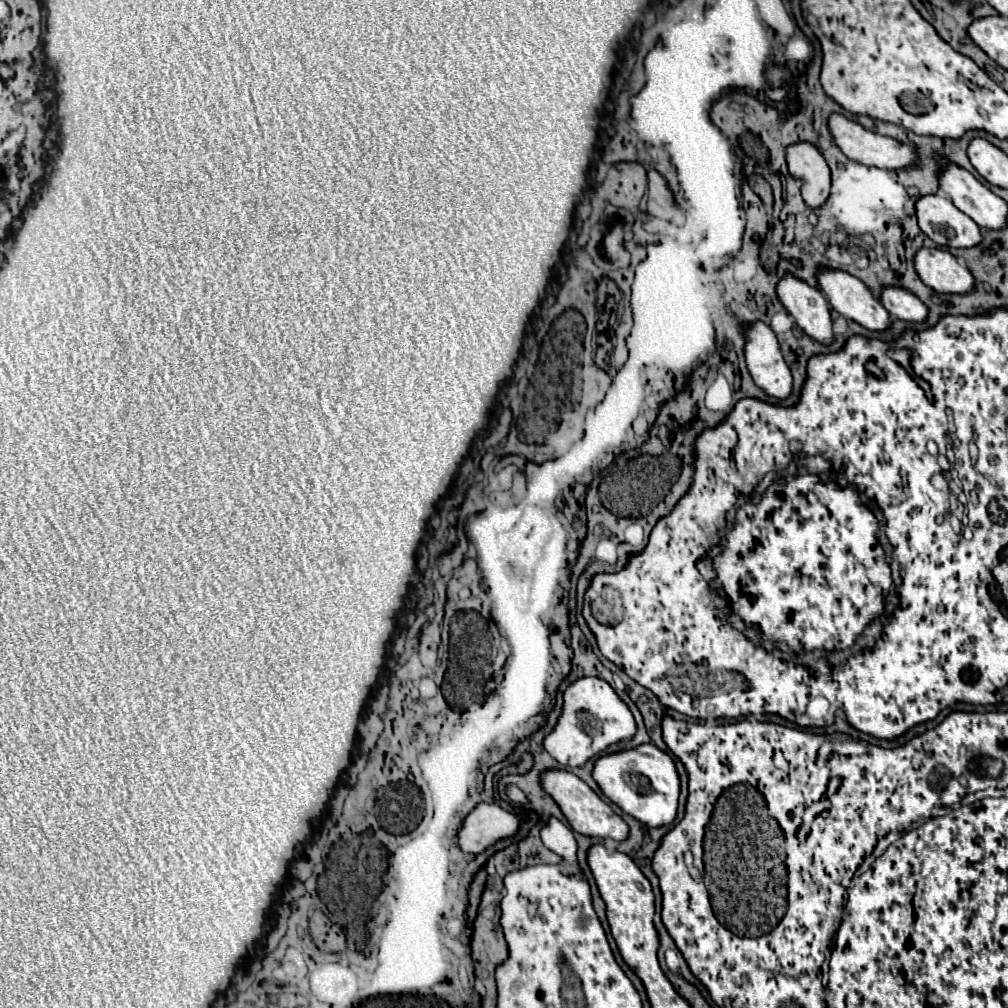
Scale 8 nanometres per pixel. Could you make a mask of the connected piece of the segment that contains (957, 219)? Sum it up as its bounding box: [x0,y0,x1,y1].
[916,194,982,248]

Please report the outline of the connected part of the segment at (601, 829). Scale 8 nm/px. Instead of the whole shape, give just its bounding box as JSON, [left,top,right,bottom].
[542,770,628,842]

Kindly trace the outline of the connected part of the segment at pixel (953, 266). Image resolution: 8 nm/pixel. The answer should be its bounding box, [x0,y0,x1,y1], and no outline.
[914,248,976,294]

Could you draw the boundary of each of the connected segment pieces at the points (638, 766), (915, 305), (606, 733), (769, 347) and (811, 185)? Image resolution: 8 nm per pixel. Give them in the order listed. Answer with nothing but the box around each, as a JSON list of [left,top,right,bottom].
[[594,744,680,828],[880,288,928,324],[544,678,636,766],[744,322,792,400],[786,142,830,208]]

